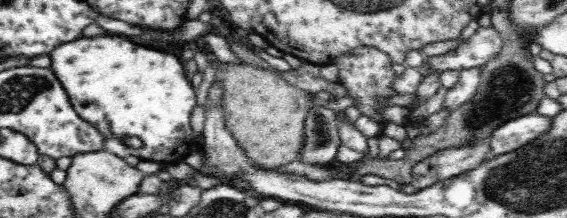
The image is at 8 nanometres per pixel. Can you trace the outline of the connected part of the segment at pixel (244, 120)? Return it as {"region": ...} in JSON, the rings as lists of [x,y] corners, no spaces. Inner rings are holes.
{"region":[[[219,61],[217,64],[214,62],[212,64],[216,66],[213,82],[221,84],[223,94],[229,94],[229,98],[239,98],[239,102],[227,102],[227,106],[221,100],[221,108],[223,108],[223,112],[229,110],[229,116],[227,116],[229,128],[227,130],[245,148],[245,154],[253,162],[267,166],[267,168],[277,168],[277,166],[297,161],[299,148],[303,146],[303,128],[309,109],[307,106],[309,92],[290,85],[281,72],[276,70],[259,68],[243,62]],[[265,144],[271,144],[271,146],[265,146]],[[271,150],[279,150],[279,152],[271,152]]]}

